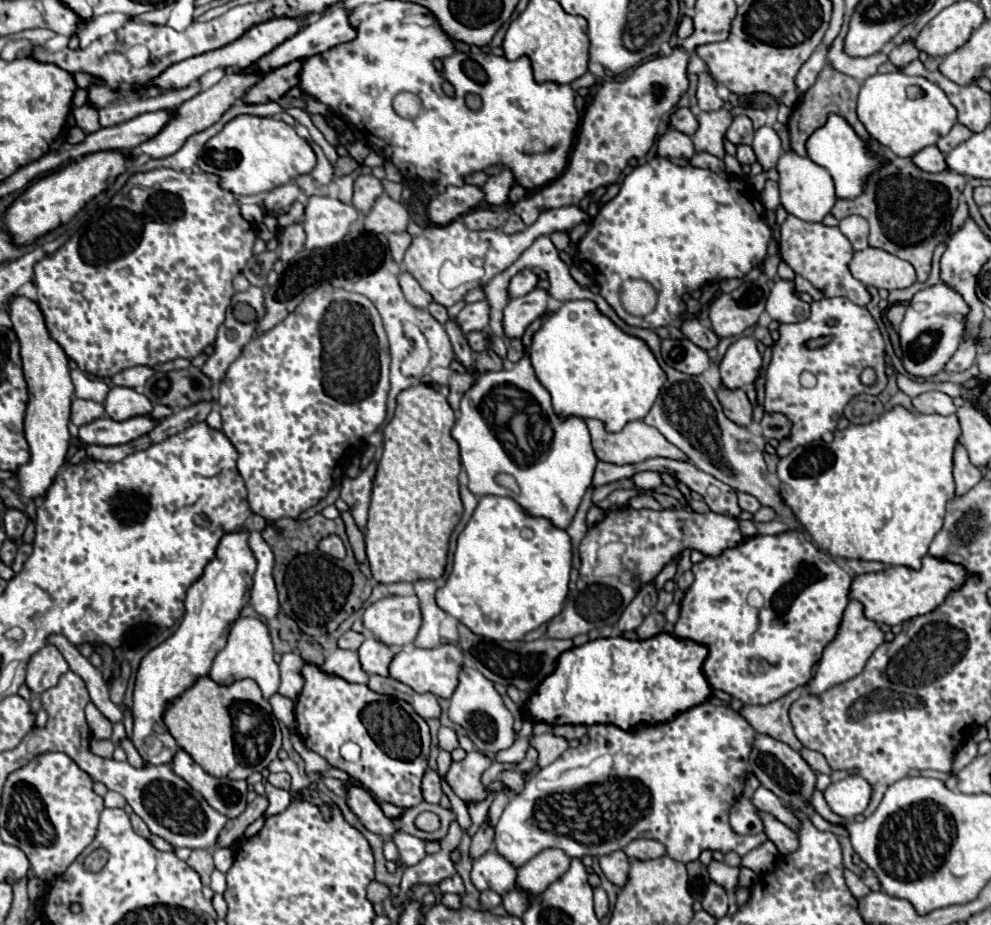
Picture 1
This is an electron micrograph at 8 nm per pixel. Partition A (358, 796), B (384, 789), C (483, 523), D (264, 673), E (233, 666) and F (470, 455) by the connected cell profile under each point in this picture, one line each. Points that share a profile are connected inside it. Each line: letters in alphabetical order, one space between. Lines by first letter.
A
B
C
D E
F

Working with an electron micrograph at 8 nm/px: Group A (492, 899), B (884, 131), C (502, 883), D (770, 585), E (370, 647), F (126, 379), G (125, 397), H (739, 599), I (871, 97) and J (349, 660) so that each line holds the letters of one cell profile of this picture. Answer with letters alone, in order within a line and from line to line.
A
B I
C
D H
E
F
G
J

